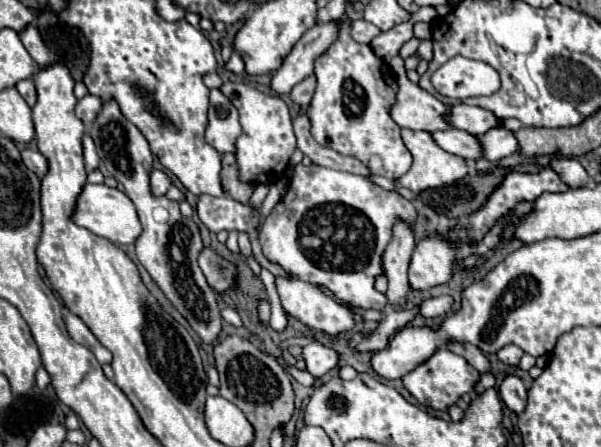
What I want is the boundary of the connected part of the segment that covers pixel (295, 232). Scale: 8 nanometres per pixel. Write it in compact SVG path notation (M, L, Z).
M315 163L309 167L297 165L287 193L273 207L259 233L259 243L263 255L269 261L279 263L293 277L329 287L335 297L343 299L351 307L371 307L383 311L387 307L387 297L375 291L373 283L381 273L381 255L391 241L391 223L395 223L397 217L411 223L415 223L417 217L413 203L403 199L399 193L385 191L361 175L341 173Z

